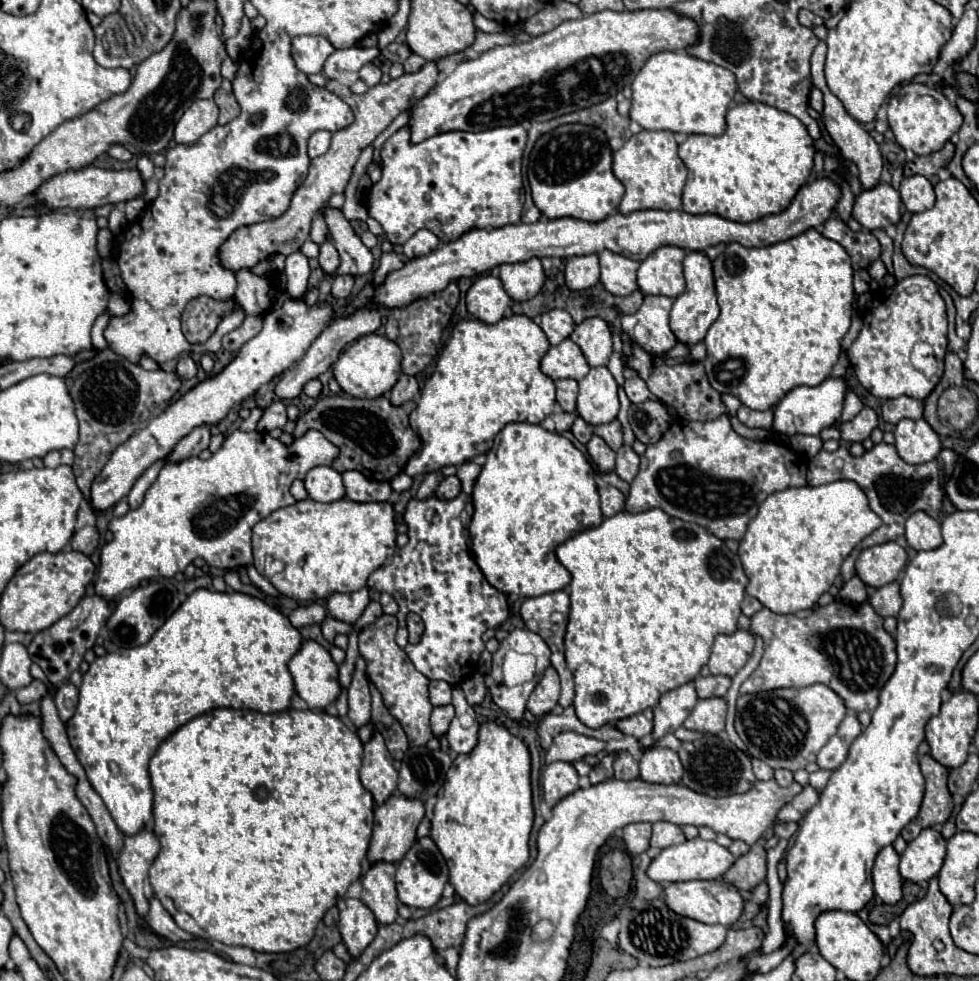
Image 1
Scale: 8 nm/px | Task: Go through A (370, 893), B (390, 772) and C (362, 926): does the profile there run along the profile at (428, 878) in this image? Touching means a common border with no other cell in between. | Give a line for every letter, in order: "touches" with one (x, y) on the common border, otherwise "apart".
A: touches (395, 884)
B: apart
C: apart

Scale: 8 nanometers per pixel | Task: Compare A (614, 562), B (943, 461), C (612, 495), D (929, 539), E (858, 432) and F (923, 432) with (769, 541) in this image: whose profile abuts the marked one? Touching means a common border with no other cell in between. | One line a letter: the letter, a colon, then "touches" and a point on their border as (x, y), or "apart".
A: touches (743, 572)
B: touches (869, 509)
C: apart
D: apart
E: apart
F: apart

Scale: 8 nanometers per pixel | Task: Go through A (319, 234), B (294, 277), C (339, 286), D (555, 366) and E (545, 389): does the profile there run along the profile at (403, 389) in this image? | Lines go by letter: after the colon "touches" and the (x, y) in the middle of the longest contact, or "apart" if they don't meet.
A: apart
B: apart
C: apart
D: apart
E: touches (418, 392)

